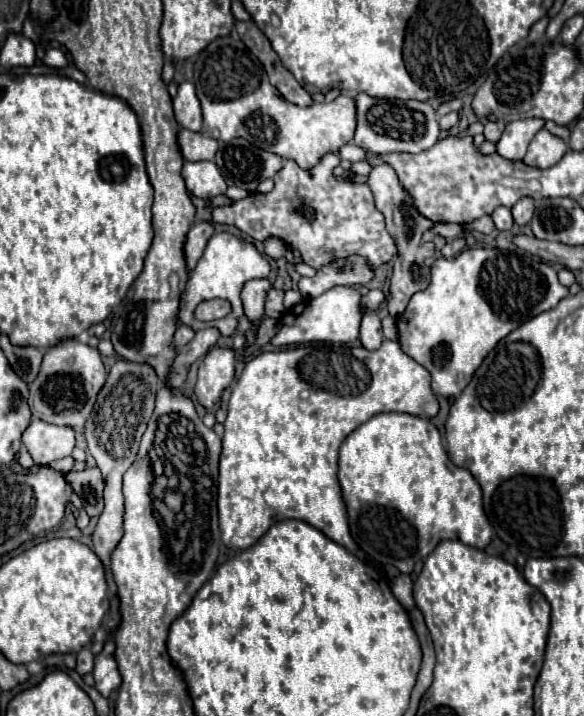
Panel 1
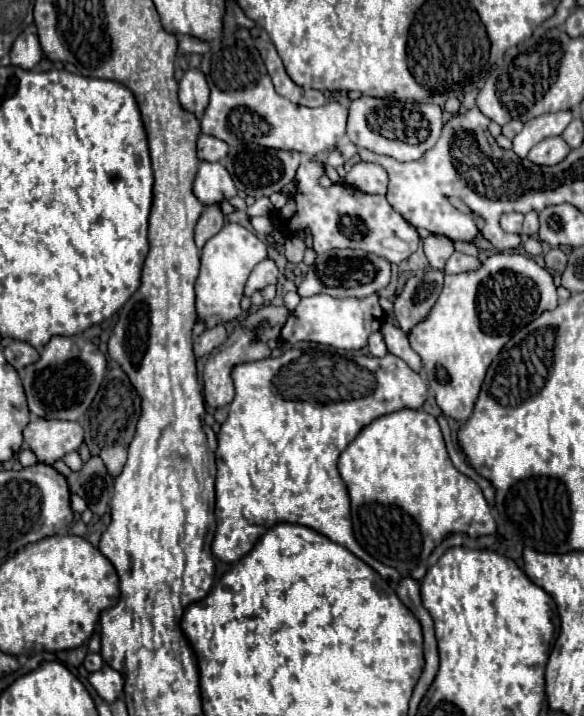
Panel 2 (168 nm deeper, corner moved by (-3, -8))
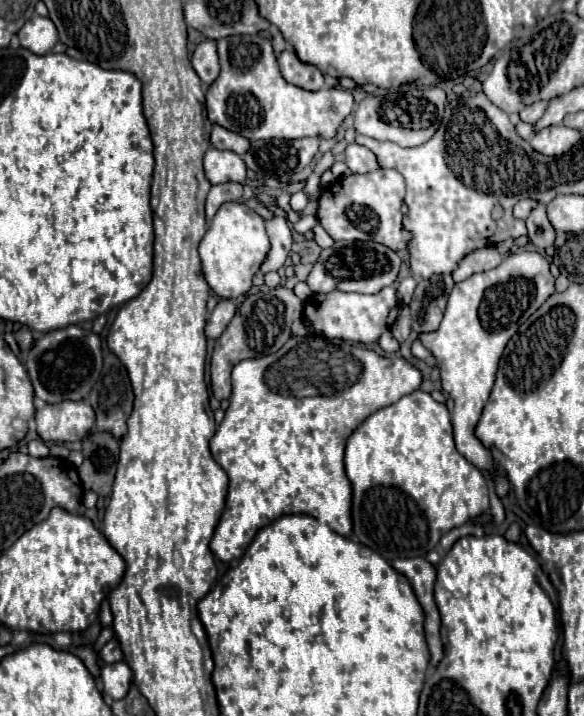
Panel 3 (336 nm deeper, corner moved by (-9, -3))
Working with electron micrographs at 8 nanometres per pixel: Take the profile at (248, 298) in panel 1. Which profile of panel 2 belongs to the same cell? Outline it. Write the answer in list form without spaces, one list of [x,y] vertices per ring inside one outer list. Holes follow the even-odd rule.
[[[265,259],[249,275],[247,285],[245,285],[245,297],[251,297],[255,291],[265,289],[267,285],[277,285],[277,277],[279,277],[277,265],[271,259]]]

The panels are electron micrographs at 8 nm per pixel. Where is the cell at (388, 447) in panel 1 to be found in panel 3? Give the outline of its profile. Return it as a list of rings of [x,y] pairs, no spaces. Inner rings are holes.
[[[415,390],[399,402],[377,410],[355,428],[347,440],[345,468],[353,484],[353,536],[359,544],[373,548],[383,558],[417,556],[419,550],[429,552],[451,528],[465,524],[473,516],[481,514],[481,510],[489,508],[487,482],[481,470],[469,464],[455,450],[447,406],[435,402],[431,394],[423,390]]]

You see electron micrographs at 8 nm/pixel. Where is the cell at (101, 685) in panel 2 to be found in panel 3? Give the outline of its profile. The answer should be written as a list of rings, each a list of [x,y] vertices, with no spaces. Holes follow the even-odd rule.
[[[115,662],[107,664],[101,670],[101,680],[103,680],[103,692],[111,696],[113,700],[121,700],[127,696],[129,686],[131,686],[133,672],[127,666],[127,662]]]

